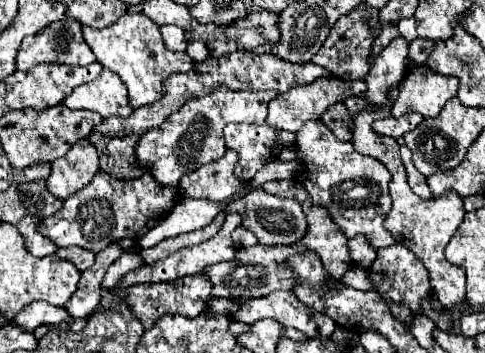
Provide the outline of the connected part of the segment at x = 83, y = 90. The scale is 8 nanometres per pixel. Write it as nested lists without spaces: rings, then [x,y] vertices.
[[[103,69],[97,79],[75,87],[75,91],[67,99],[63,99],[63,105],[69,109],[95,111],[101,117],[109,115],[127,117],[133,111],[129,107],[127,87],[119,79],[119,75],[107,69]]]

